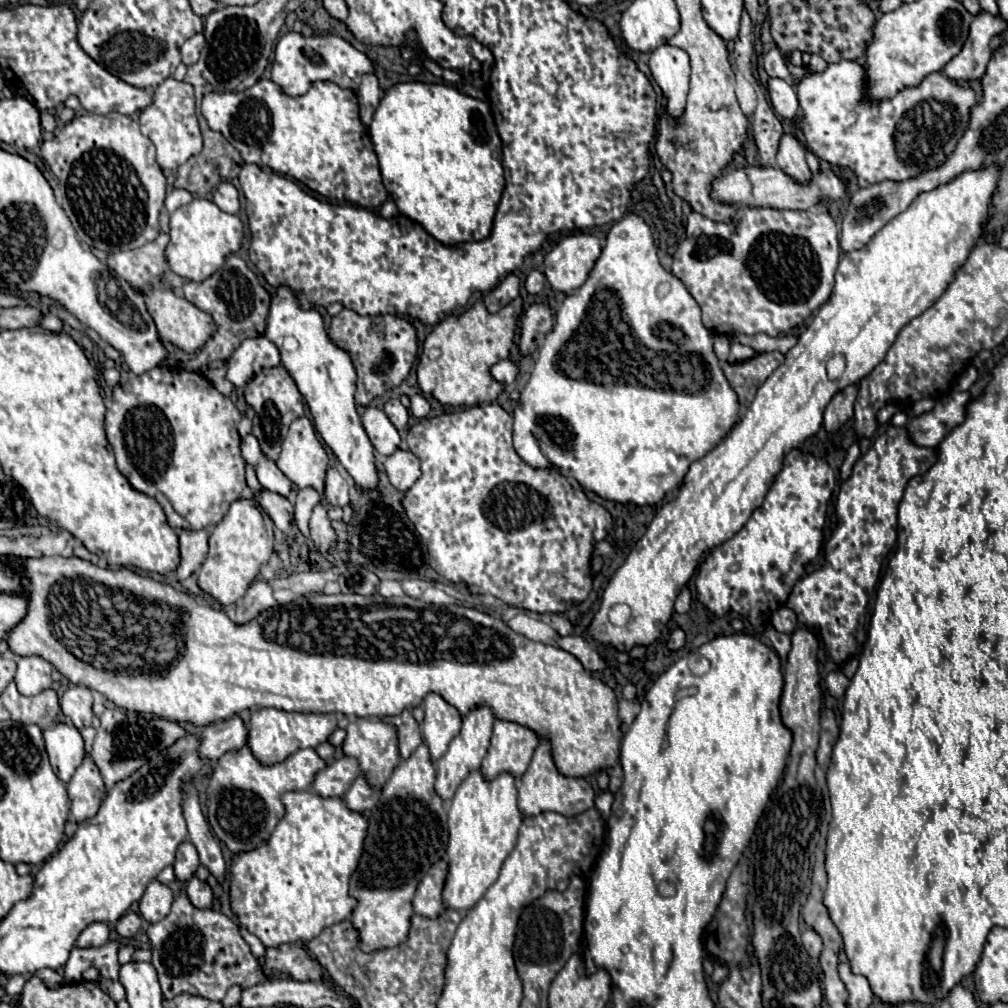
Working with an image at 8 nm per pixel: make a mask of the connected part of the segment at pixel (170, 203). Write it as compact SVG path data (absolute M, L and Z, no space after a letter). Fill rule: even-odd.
M176 188L166 196L166 208L168 208L168 212L174 212L176 208L188 204L190 200L192 200L192 194L188 190L178 190Z

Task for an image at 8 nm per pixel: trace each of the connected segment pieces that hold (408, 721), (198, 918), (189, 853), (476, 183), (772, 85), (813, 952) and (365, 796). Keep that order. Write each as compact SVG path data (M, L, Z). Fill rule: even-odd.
M404 710L400 716L384 716L382 720L398 728L398 748L404 760L424 742L420 734L420 726L410 714L410 710Z
M184 892L174 900L170 914L148 928L148 938L152 944L152 966L168 1000L182 992L222 1000L234 984L250 988L266 980L264 966L250 952L238 924L220 912L194 908Z
M184 842L178 848L178 852L176 852L176 862L174 862L174 876L176 876L176 880L188 882L194 876L198 864L200 864L198 862L198 852L196 852L194 844L192 842Z
M420 81L402 82L402 84L392 86L390 90L386 90L384 98L380 100L380 104L372 116L370 138L372 138L374 150L378 154L378 160L380 160L382 182L384 182L388 194L392 196L392 200L396 202L398 210L404 216L420 222L430 236L434 236L438 242L442 242L446 246L454 246L454 244L460 244L466 240L468 242L480 240L480 238L486 238L490 234L494 212L496 212L496 206L498 206L502 190L504 190L504 170L502 170L502 142L500 142L500 136L496 132L496 126L494 126L494 120L492 120L492 114L490 114L490 108L486 102L482 102L478 98L470 98L466 94L460 94L457 88L452 85L428 84Z
M768 78L768 96L770 96L770 104L772 110L782 118L792 120L798 112L798 98L796 98L796 90L780 78Z
M808 928L808 930L804 930L804 932L802 932L802 942L804 942L804 948L806 948L806 952L810 954L810 958L818 960L820 950L822 950L822 940L820 940L820 934L818 934L816 930Z
M360 774L360 776L352 782L350 790L344 794L344 802L348 804L350 810L354 810L354 812L364 812L364 810L370 810L370 808L376 806L376 802L380 800L380 792L382 792L382 790L370 786L368 780Z

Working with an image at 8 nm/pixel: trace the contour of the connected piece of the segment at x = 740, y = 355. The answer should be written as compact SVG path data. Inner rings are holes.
M732 344L732 350L730 350L730 358L728 362L744 362L744 360L750 360L754 356L754 350L750 346L744 346L744 344Z

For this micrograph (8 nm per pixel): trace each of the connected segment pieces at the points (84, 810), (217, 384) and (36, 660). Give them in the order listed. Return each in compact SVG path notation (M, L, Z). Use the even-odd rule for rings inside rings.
M86 754L86 760L74 772L72 780L68 782L68 796L72 800L69 821L80 823L82 820L96 816L96 812L104 800L102 794L106 796L106 786L102 782L100 770L90 760L90 754Z
M226 368L209 369L205 376L211 382L211 384L225 396L230 396L233 385L226 379Z
M22 656L18 658L18 670L16 670L16 686L18 692L24 696L40 694L42 690L52 686L52 664L46 662L40 656Z

